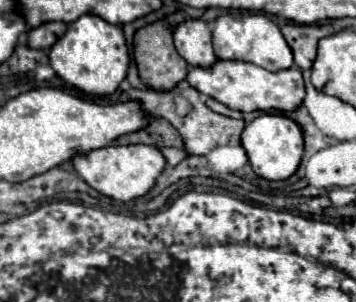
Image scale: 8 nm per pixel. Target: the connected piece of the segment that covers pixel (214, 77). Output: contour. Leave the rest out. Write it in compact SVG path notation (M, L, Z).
M218 60L210 68L190 68L186 82L198 92L208 94L214 100L226 104L228 108L240 112L254 112L254 110L292 112L300 106L306 94L300 70L288 68L280 72L270 72L252 62L238 62L238 60Z

